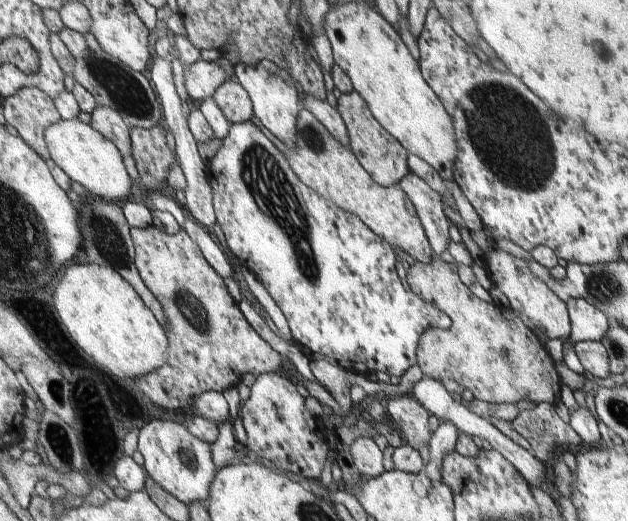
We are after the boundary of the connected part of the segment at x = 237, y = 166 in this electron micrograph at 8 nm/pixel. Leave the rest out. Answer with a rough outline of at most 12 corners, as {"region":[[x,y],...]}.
{"region":[[250,120],[207,162],[226,245],[309,358],[401,377],[452,319]]}

